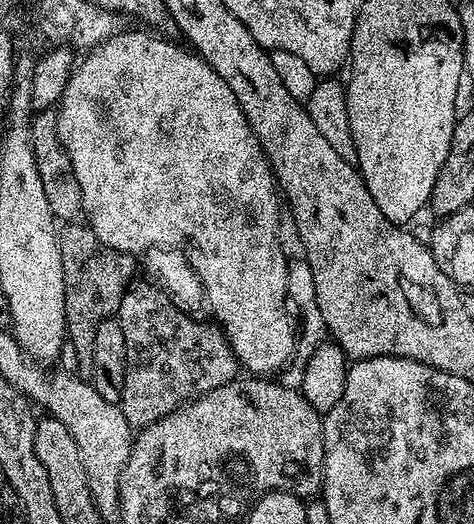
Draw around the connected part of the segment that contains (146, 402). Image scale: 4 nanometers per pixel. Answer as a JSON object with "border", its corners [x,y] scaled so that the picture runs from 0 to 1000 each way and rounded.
{"border":[[[306,548],[266,555],[243,599],[243,611],[255,620],[266,649],[266,731],[259,735],[253,777],[268,807],[289,823],[344,800],[361,784],[428,756],[437,746],[454,746],[454,739],[498,727],[504,718],[502,685],[464,620],[454,618],[443,626],[407,620],[405,613],[367,595],[346,567],[335,565],[335,578],[310,578],[297,574],[302,563],[310,567]]]}

